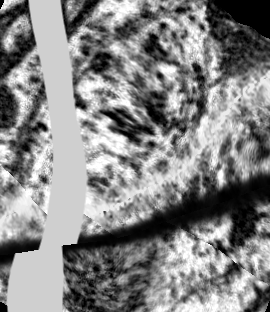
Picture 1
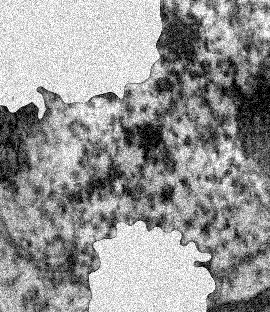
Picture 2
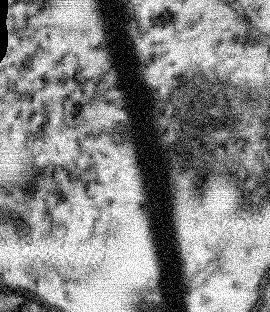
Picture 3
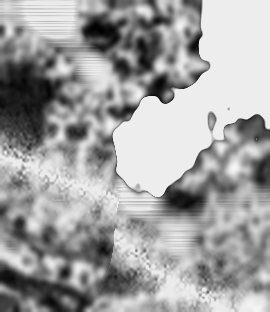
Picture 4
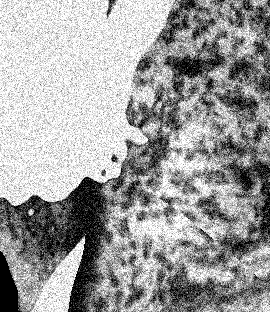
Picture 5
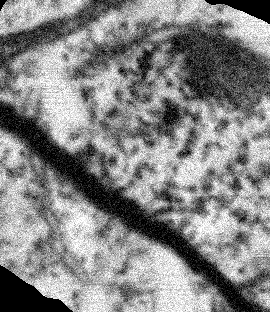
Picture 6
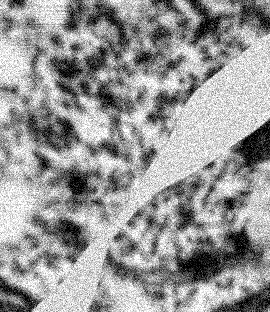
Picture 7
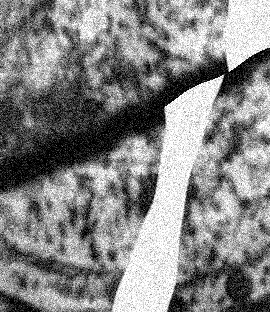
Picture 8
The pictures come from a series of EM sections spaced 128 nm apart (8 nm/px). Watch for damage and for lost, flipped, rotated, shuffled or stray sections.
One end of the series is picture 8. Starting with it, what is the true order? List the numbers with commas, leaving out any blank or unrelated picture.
8, 5, 3, 1, 2, 4, 7, 6

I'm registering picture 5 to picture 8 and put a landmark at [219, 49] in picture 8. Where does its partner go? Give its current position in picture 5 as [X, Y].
[211, 14]

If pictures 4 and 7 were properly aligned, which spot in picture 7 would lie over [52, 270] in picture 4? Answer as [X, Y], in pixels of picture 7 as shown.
[242, 292]

